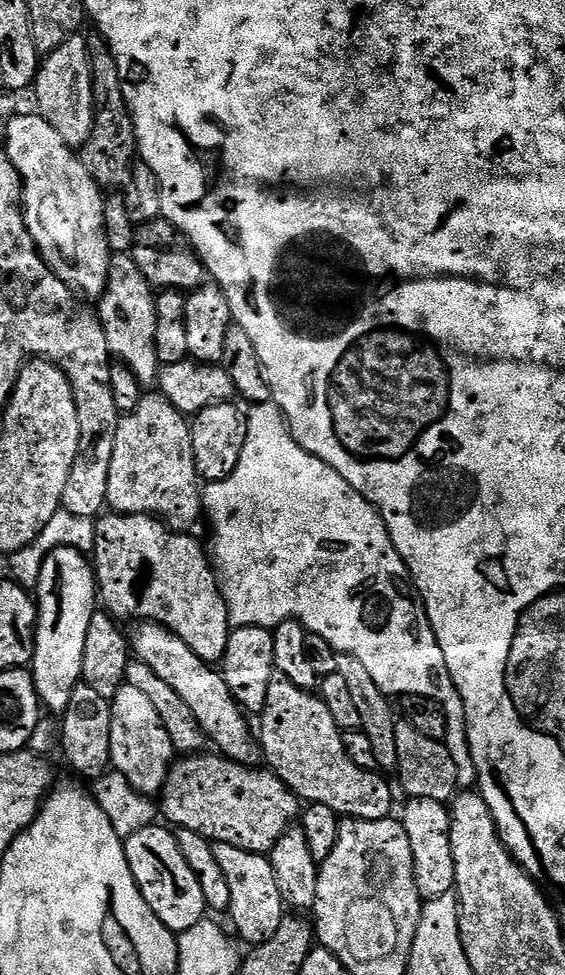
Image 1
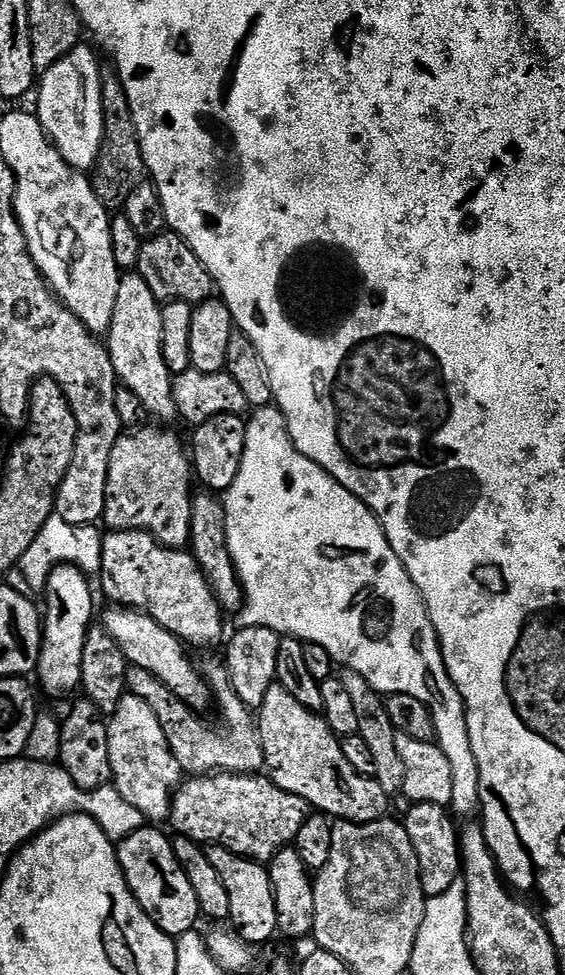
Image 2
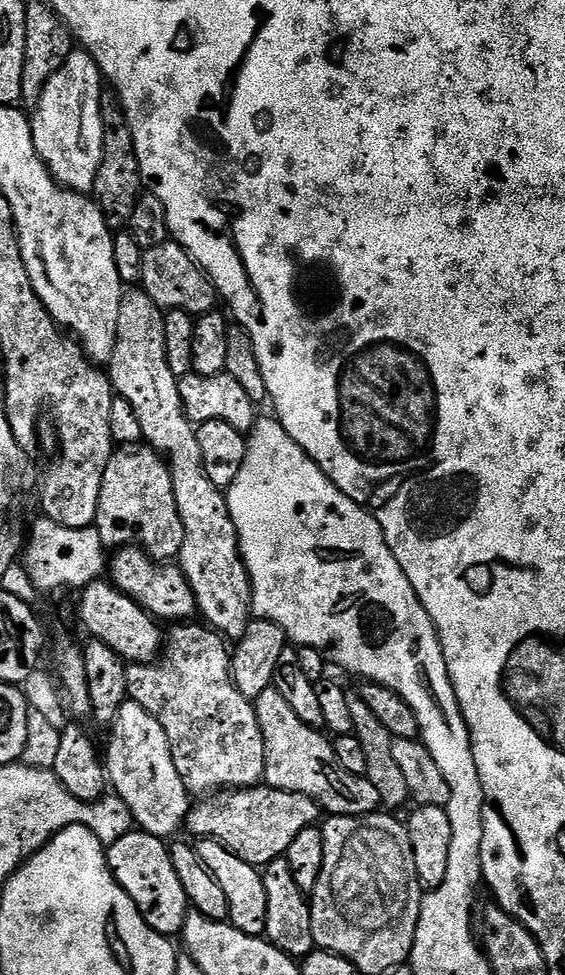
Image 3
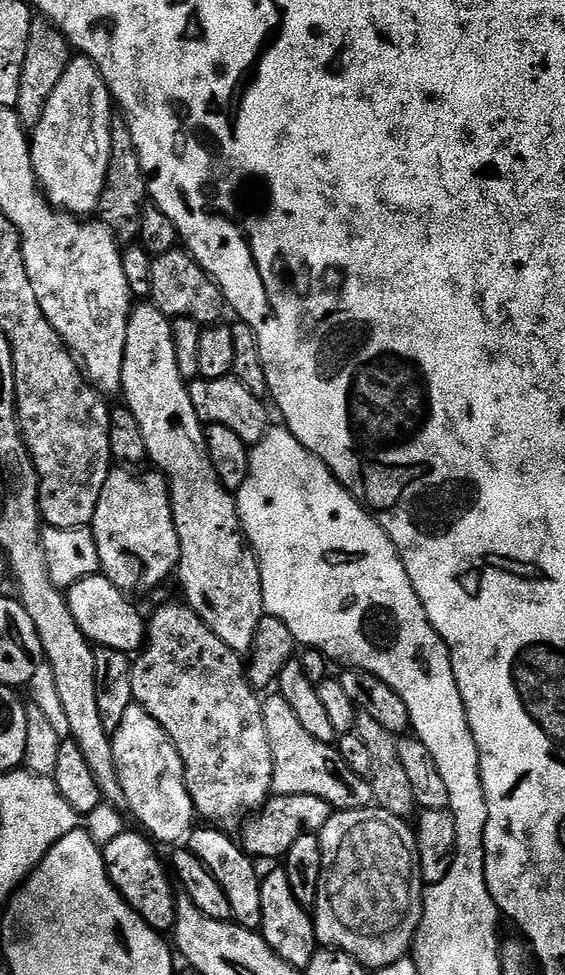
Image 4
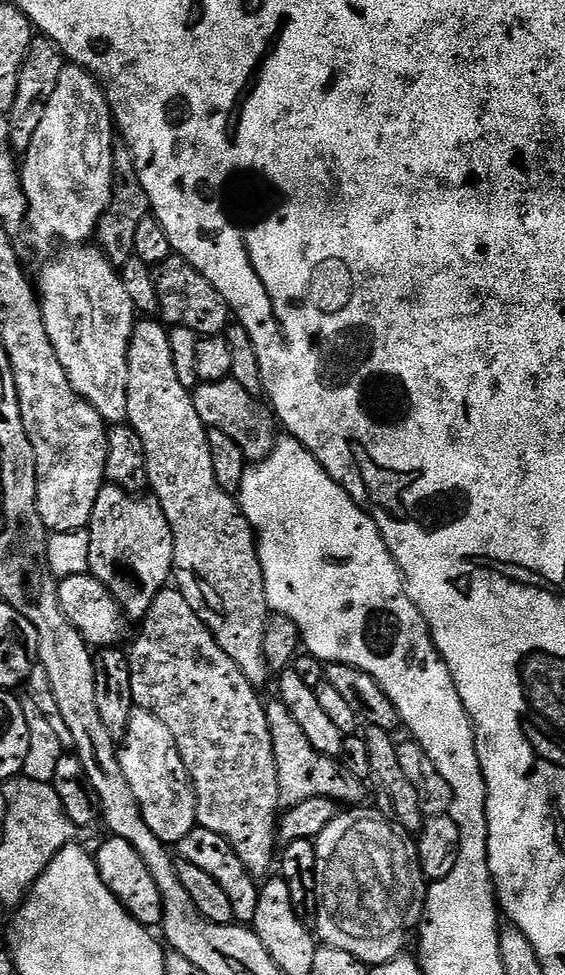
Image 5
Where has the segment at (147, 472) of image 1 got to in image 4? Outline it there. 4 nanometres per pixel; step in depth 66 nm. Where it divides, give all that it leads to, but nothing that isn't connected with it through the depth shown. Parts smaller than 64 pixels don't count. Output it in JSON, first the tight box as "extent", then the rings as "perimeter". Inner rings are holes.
{"extent":[90,466,180,594],"perimeter":[[[120,466],[108,473],[102,494],[98,494],[98,510],[94,510],[90,525],[96,543],[96,557],[100,560],[100,572],[126,594],[148,592],[158,587],[171,572],[173,575],[177,571],[180,563],[178,530],[174,526],[167,481],[155,470],[148,470],[145,476],[135,476],[132,472],[135,471]]]}

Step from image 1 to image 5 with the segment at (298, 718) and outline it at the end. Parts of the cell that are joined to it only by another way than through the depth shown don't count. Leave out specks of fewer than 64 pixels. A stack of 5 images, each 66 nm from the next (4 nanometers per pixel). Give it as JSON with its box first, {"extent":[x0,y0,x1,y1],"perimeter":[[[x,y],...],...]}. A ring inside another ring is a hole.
{"extent":[267,702,365,809],"perimeter":[[[279,702],[267,705],[268,729],[274,750],[274,762],[278,770],[278,786],[280,802],[285,809],[298,806],[310,798],[330,798],[340,806],[360,806],[365,803],[365,781],[359,780],[350,770],[346,770],[339,759],[323,756],[310,742],[306,742],[306,734],[302,734],[302,726],[294,722],[294,714],[286,710]]]}

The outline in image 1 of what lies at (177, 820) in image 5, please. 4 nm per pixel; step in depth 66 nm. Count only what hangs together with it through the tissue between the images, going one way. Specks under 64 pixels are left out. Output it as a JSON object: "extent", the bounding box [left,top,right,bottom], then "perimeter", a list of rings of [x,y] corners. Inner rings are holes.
{"extent":[110,682,174,797],"perimeter":[[[127,682],[120,687],[112,699],[112,721],[110,722],[110,754],[112,768],[134,786],[143,796],[159,797],[164,791],[168,771],[174,763],[174,749],[170,734],[166,734],[166,725],[161,709],[156,708],[152,696],[142,694],[142,690],[130,686]]]}

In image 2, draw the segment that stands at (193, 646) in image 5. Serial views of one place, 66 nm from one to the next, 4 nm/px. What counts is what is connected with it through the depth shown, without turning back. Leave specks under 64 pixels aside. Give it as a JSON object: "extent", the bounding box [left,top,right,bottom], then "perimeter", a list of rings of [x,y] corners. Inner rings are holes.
{"extent":[128,659,264,774],"perimeter":[[[210,659],[203,667],[205,679],[214,691],[214,702],[226,710],[226,726],[230,730],[226,736],[215,732],[206,721],[192,709],[187,708],[165,684],[158,682],[146,670],[135,666],[128,669],[128,692],[142,698],[142,702],[150,702],[154,714],[158,714],[158,722],[162,722],[166,742],[170,742],[170,750],[174,758],[178,758],[178,766],[188,774],[215,774],[222,772],[238,772],[256,774],[264,768],[264,751],[260,745],[260,734],[253,713],[245,706],[230,682],[227,665],[223,659]]]}

